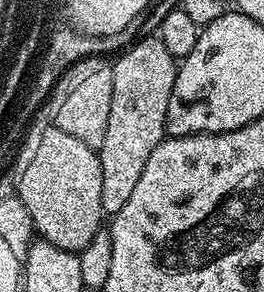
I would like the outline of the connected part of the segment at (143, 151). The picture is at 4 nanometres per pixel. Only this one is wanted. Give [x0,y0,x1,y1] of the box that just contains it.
[98,35,178,214]

